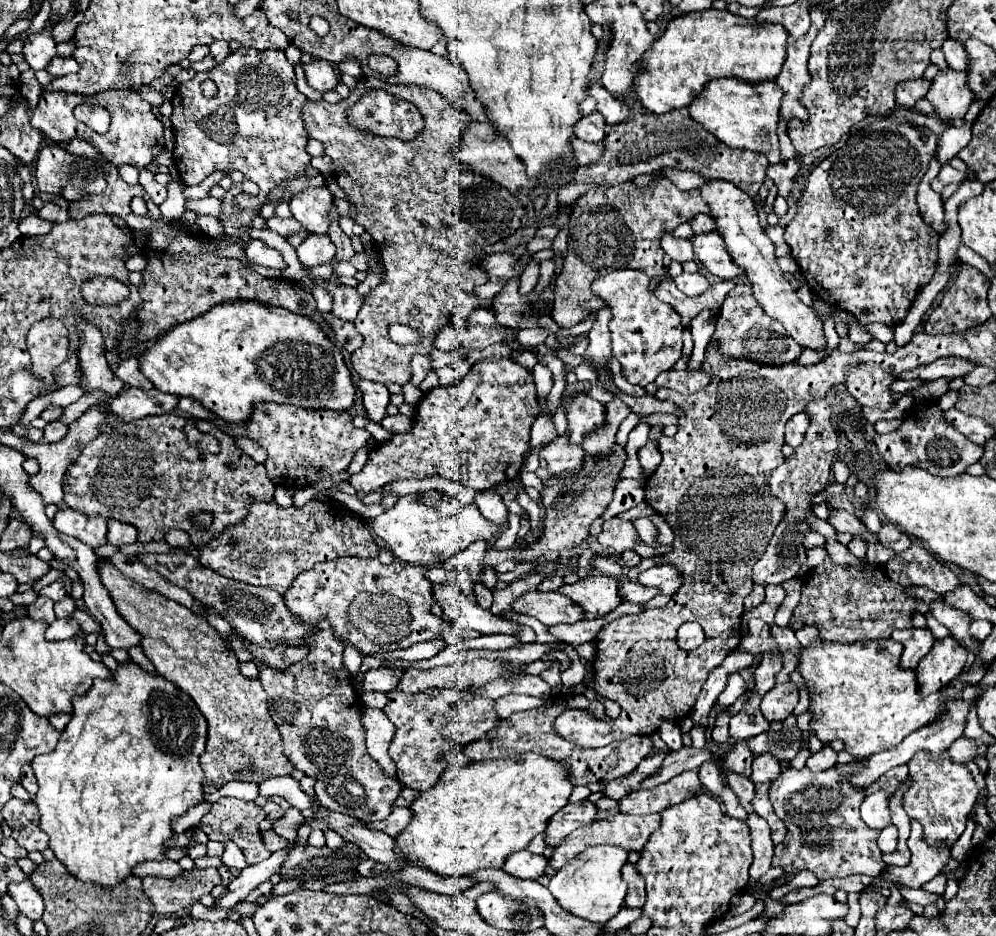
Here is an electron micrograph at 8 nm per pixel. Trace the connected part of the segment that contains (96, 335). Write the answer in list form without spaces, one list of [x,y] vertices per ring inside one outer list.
[[[81,323],[79,327],[81,333],[81,347],[79,347],[79,359],[81,359],[81,371],[83,371],[83,381],[81,385],[87,391],[93,389],[103,389],[109,395],[119,393],[119,379],[113,375],[105,361],[105,349],[103,349],[103,337],[99,329],[93,325]]]

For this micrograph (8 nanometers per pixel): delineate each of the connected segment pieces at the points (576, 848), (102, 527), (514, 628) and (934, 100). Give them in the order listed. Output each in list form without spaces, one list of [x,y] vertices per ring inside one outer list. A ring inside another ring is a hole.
[[[617,813],[615,817],[593,821],[593,823],[589,823],[589,827],[579,827],[573,833],[569,833],[565,843],[555,847],[555,851],[549,859],[549,865],[555,871],[559,871],[569,859],[573,859],[575,855],[579,855],[583,849],[587,849],[591,845],[619,845],[619,847],[625,847],[627,851],[641,851],[643,845],[647,843],[647,839],[649,839],[649,835],[659,827],[659,823],[661,823],[661,815],[657,815],[657,813],[653,813],[653,815],[623,815],[623,813]]]
[[[71,507],[59,509],[53,519],[53,527],[57,527],[61,533],[71,535],[79,541],[83,541],[89,547],[99,547],[107,543],[107,521],[103,515],[81,515],[79,511],[73,511]]]
[[[455,583],[435,585],[433,595],[439,601],[439,605],[443,607],[445,615],[461,629],[473,629],[473,631],[479,631],[481,635],[509,633],[509,635],[515,635],[521,643],[533,643],[531,627],[521,625],[517,621],[501,619],[501,617],[493,615],[491,611],[479,607]]]
[[[945,69],[935,79],[927,93],[927,99],[935,107],[935,115],[943,121],[963,119],[975,101],[975,93],[967,87],[967,75],[963,71]]]

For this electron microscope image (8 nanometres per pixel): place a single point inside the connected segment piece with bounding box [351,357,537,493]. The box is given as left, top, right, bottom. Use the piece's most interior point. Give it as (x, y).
(476, 432)

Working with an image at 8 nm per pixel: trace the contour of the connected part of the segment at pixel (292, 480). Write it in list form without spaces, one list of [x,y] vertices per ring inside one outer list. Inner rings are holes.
[[[259,403],[247,423],[225,423],[215,417],[219,429],[233,437],[253,439],[267,451],[267,475],[275,485],[301,489],[317,483],[321,477],[339,473],[349,467],[355,451],[367,445],[369,431],[357,429],[353,417],[347,411],[325,411],[325,409],[301,409],[295,405]]]

